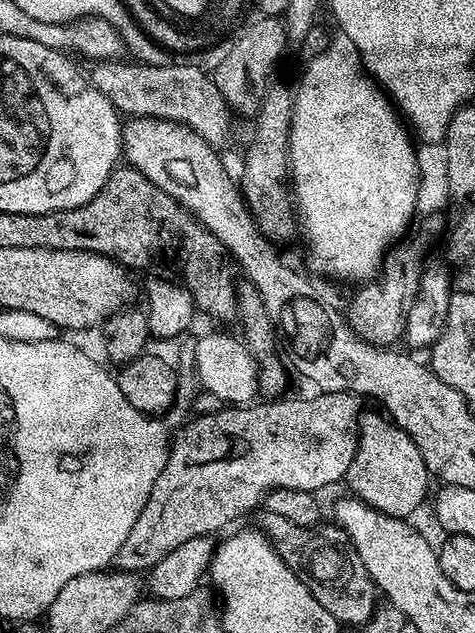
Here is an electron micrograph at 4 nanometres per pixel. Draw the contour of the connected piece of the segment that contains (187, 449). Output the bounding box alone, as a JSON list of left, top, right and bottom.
[115,391,363,573]

